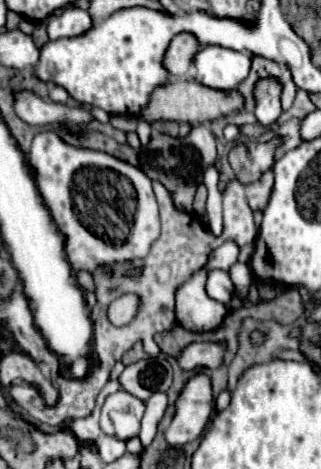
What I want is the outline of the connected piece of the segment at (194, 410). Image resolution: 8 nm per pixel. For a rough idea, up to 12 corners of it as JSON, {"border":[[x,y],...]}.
{"border":[[196,374],[166,430],[172,446],[196,440],[212,414],[210,378]]}

